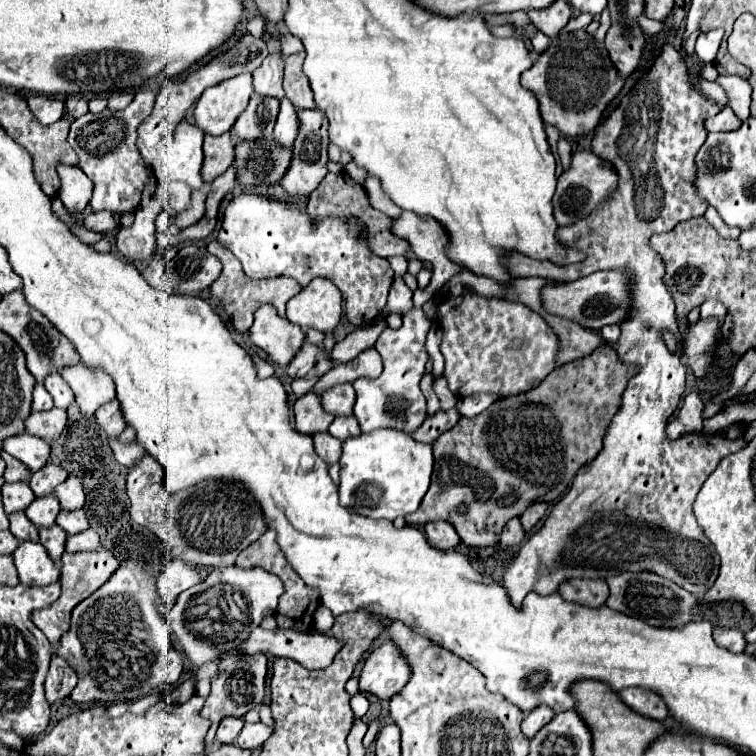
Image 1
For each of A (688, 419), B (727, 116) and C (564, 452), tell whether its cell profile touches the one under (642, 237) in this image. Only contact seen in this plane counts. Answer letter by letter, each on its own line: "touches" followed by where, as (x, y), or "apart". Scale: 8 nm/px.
A: touches (679, 404)
B: touches (709, 117)
C: touches (610, 418)

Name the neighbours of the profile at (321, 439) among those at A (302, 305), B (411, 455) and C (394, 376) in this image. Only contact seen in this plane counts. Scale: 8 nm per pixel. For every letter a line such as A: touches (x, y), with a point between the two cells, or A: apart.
A: apart
B: touches (341, 452)
C: apart

